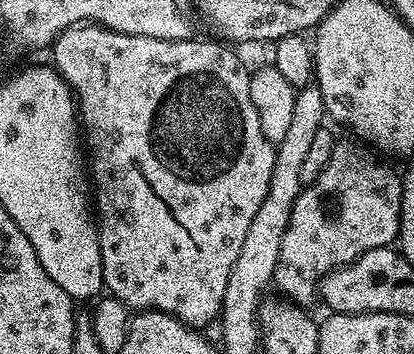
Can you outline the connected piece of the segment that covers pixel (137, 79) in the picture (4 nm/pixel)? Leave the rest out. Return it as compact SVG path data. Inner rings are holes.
M81 24L70 30L66 30L50 45L52 52L51 63L57 72L64 77L76 97L78 105L78 119L82 125L82 140L86 145L87 155L90 157L90 180L96 183L96 196L94 195L94 208L98 213L98 227L100 229L100 249L102 250L102 266L104 267L104 286L105 289L116 299L121 300L132 310L151 310L153 312L168 312L176 319L187 324L188 327L197 330L207 329L207 324L217 319L220 309L224 306L224 295L226 294L226 282L230 282L230 270L238 259L238 250L242 250L242 242L246 239L246 234L250 231L250 224L254 222L254 216L262 206L266 194L270 190L270 182L274 174L274 162L276 161L276 144L264 137L262 122L258 118L258 110L254 110L254 98L250 98L250 68L247 68L234 53L231 52L229 45L224 42L215 44L212 40L159 40L158 38L142 38L141 36L131 36L115 32L109 28L102 28L98 24Z

